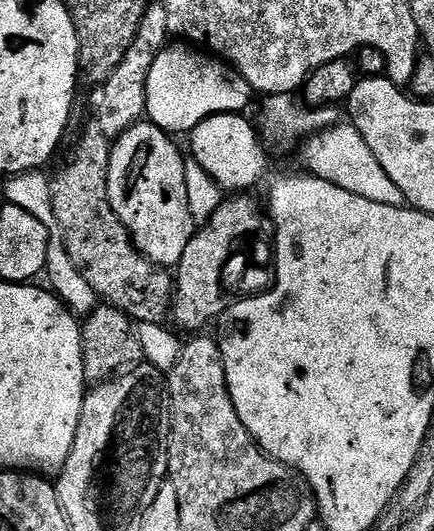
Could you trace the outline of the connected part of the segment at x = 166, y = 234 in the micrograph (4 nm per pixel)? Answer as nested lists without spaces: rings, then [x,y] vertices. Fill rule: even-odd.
[[[143,119],[113,142],[108,167],[108,199],[120,223],[130,232],[134,247],[154,265],[177,266],[184,247],[194,238],[196,222],[188,211],[188,186],[184,183],[187,158],[174,146],[175,138]]]

